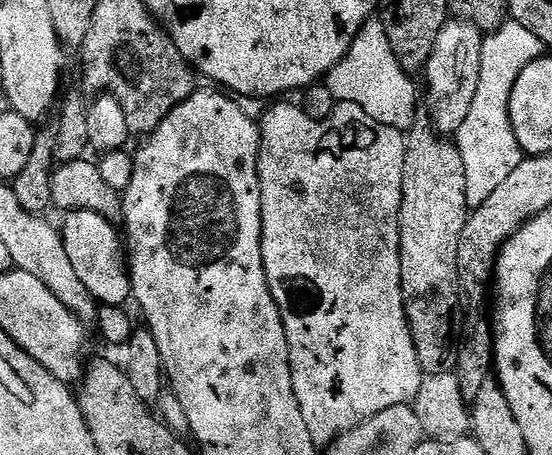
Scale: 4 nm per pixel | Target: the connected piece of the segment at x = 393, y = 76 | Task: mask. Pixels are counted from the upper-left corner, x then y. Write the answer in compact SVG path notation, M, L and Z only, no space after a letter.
M368 20L353 40L349 52L325 75L327 90L336 103L357 104L373 120L394 130L407 132L417 122L415 116L415 86L412 75L406 74L393 56L385 24L381 20Z

